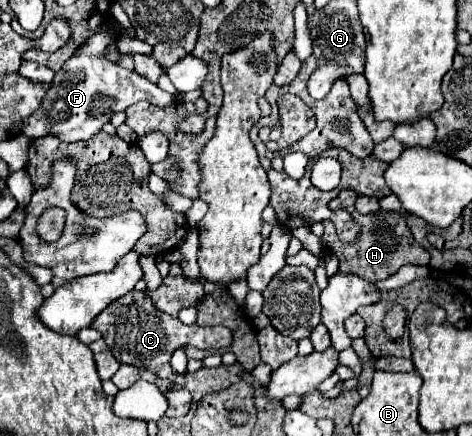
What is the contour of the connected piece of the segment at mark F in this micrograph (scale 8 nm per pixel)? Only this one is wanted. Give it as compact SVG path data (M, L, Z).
M113 21L111 29L113 33L107 33L107 31L95 33L91 41L87 41L87 45L83 45L83 49L75 53L75 57L71 57L71 61L67 61L67 65L63 65L63 69L55 73L55 79L51 89L47 91L47 97L43 97L39 109L25 121L25 125L19 125L19 135L25 135L29 141L35 141L45 135L55 135L61 141L73 143L73 141L93 137L95 133L101 131L105 123L111 121L113 113L125 111L129 105L141 99L151 101L153 105L159 105L159 107L171 105L175 101L171 93L161 91L155 83L147 81L139 73L127 71L103 57L105 47L113 39L113 35L121 31L121 25Z

